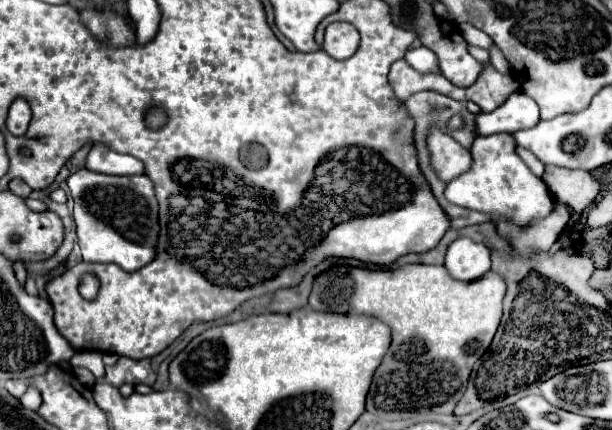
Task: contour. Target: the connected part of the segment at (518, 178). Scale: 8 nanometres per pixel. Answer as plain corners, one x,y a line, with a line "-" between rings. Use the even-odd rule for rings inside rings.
510,134
478,136
472,146
472,168
454,178
446,188
446,198
458,206
488,212
492,220
508,218
518,226
528,226
536,218
544,218
552,212
554,200
546,184
530,172
530,168
516,154
516,142

